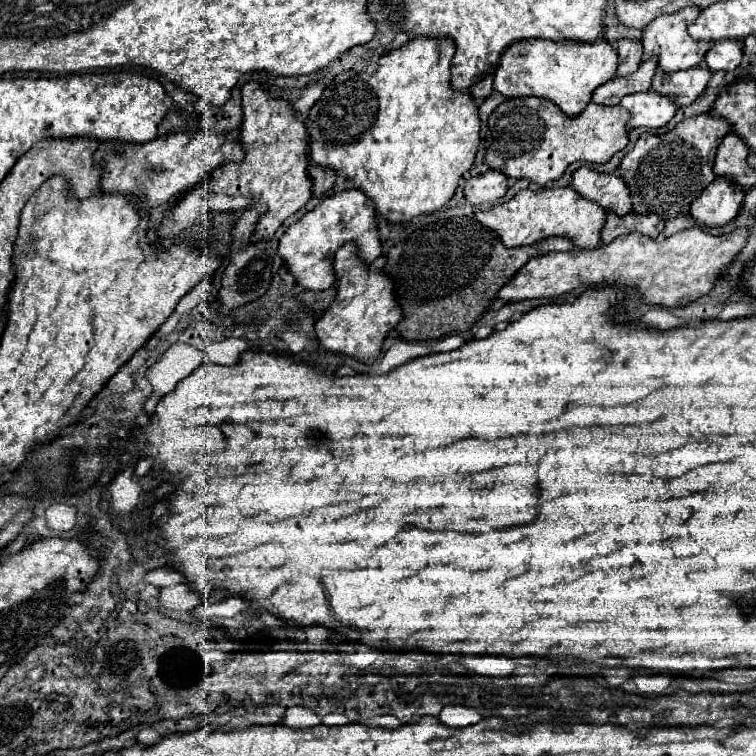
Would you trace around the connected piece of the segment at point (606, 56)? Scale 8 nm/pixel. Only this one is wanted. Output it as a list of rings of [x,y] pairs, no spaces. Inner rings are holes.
[[[522,40],[502,54],[494,72],[494,90],[506,98],[544,98],[554,102],[566,116],[578,116],[590,104],[592,92],[614,78],[616,66],[618,54],[606,40],[592,44]]]

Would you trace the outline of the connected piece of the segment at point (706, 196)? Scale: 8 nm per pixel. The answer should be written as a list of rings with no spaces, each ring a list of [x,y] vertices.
[[[716,178],[710,188],[690,206],[690,216],[696,224],[706,228],[720,228],[734,220],[740,212],[744,190],[726,178]]]

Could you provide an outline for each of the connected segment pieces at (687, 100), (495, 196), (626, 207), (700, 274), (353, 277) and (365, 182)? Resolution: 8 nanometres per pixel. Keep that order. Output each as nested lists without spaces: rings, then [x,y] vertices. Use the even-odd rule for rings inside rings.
[[[696,66],[692,70],[680,70],[672,74],[656,74],[656,76],[662,76],[662,82],[656,84],[656,88],[664,96],[670,96],[670,100],[674,100],[674,104],[678,106],[688,106],[698,98],[700,92],[706,90],[712,72],[706,66],[702,68]]]
[[[488,170],[466,182],[464,196],[472,206],[478,206],[500,200],[506,194],[506,190],[508,190],[508,178],[502,176],[502,172]]]
[[[578,168],[570,184],[582,198],[600,204],[618,216],[626,216],[632,208],[626,182],[614,174],[598,174],[590,168]]]
[[[690,228],[664,240],[652,240],[632,232],[594,250],[550,252],[524,264],[520,272],[498,290],[496,300],[510,304],[532,298],[554,298],[564,292],[572,292],[582,284],[602,286],[604,282],[610,282],[612,286],[636,286],[644,304],[678,308],[712,290],[716,272],[734,260],[734,256],[744,248],[746,238],[746,230],[736,230],[730,236],[712,236],[700,228]]]
[[[346,244],[336,252],[334,274],[336,296],[314,324],[318,344],[334,354],[344,354],[364,364],[372,364],[380,354],[388,330],[392,330],[402,318],[402,310],[392,294],[392,282],[384,274],[372,274],[356,256],[354,244]]]
[[[414,38],[410,42],[406,42],[404,46],[380,56],[376,62],[366,64],[364,70],[346,70],[342,74],[338,74],[330,86],[326,86],[326,94],[324,98],[320,98],[308,114],[308,148],[310,148],[310,162],[318,164],[322,168],[330,168],[334,172],[344,172],[346,180],[352,182],[352,186],[360,192],[364,192],[366,196],[370,196],[374,200],[376,206],[376,216],[384,218],[388,224],[396,224],[396,222],[408,222],[420,214],[428,214],[428,212],[436,212],[442,206],[446,206],[450,202],[450,198],[454,196],[458,182],[462,178],[464,172],[470,170],[476,150],[478,150],[478,142],[480,142],[480,118],[478,118],[478,106],[474,104],[474,98],[466,92],[458,92],[452,90],[450,86],[450,60],[454,56],[454,44],[448,38]]]

